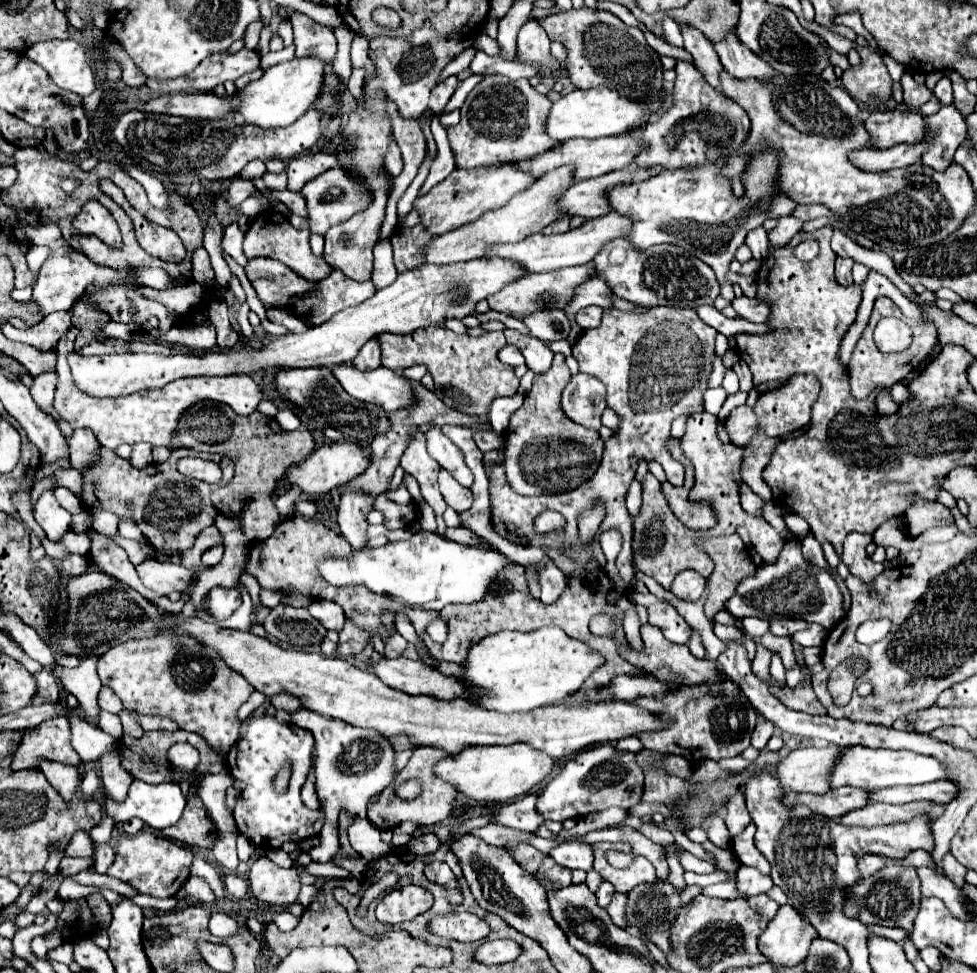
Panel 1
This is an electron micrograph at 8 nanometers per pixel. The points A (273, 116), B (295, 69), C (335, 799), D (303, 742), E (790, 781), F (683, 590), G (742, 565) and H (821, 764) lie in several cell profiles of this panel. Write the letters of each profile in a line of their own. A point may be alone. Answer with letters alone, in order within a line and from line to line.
A B
C
D
E H
F
G

